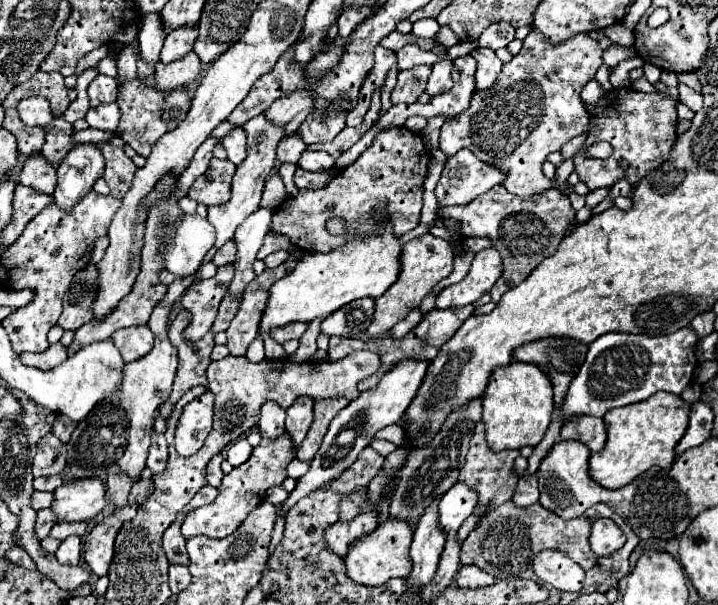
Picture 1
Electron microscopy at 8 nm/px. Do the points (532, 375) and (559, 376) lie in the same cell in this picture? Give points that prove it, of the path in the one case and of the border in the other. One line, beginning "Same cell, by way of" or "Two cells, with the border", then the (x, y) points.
Two cells, with the border (513, 361), (535, 364), (544, 371), (544, 374), (548, 376), (553, 386), (551, 422), (546, 435), (534, 448)

